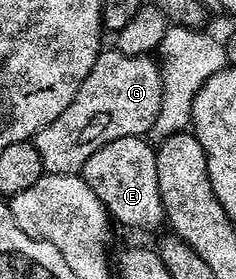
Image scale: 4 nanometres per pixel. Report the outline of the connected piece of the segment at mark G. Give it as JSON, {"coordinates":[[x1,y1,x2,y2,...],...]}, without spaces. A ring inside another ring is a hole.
{"coordinates":[[100,50,89,77,85,77,81,89,77,89,77,97,69,109,34,137,46,174,78,175,101,145,109,145,109,141,117,141,117,137,143,137,154,128,163,100,163,72,160,64,153,60,151,55]]}

